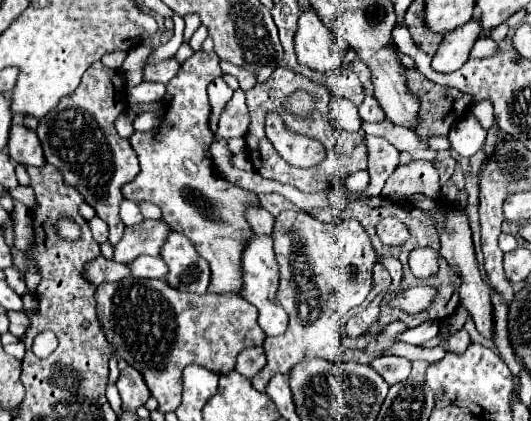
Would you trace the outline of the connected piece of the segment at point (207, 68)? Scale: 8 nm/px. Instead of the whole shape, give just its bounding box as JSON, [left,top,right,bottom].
[122,51,258,293]

